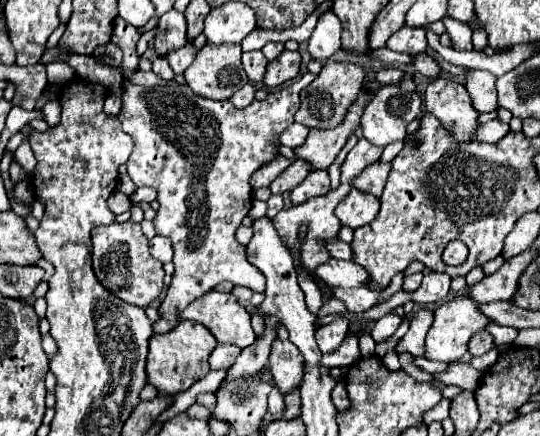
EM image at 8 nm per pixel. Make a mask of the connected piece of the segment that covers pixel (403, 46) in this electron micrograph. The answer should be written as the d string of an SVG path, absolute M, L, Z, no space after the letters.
M404 26L396 34L392 34L386 42L386 46L394 52L404 52L404 54L418 54L424 52L428 42L426 42L426 30L424 28L410 28Z

